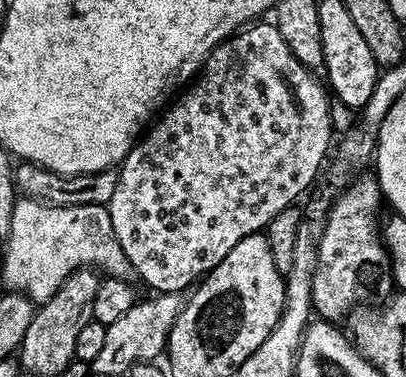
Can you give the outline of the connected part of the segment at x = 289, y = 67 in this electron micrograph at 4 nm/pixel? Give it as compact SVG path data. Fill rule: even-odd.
M272 22L255 23L231 36L223 44L218 44L212 50L212 54L202 65L193 83L173 101L174 105L171 103L157 117L153 127L131 148L130 153L126 155L125 160L117 169L116 191L112 193L108 207L112 218L112 230L120 242L120 250L124 250L124 254L128 254L128 262L134 268L134 276L142 279L148 287L154 288L150 290L158 294L185 293L191 286L197 285L206 273L211 272L216 266L220 266L220 262L224 262L224 258L228 258L228 250L232 250L232 246L236 246L236 242L248 238L253 232L262 232L268 226L268 222L272 222L272 218L276 218L276 214L280 214L280 210L291 207L297 201L294 200L297 196L305 197L307 195L305 192L309 190L310 183L317 178L318 171L320 171L320 176L332 148L330 126L332 100L323 81L319 77L318 81L314 76L317 75L311 69L305 68L300 62L300 58L296 58L296 54L292 54L292 50L288 50L288 42L284 42L284 38L280 38L280 30L276 25Z

